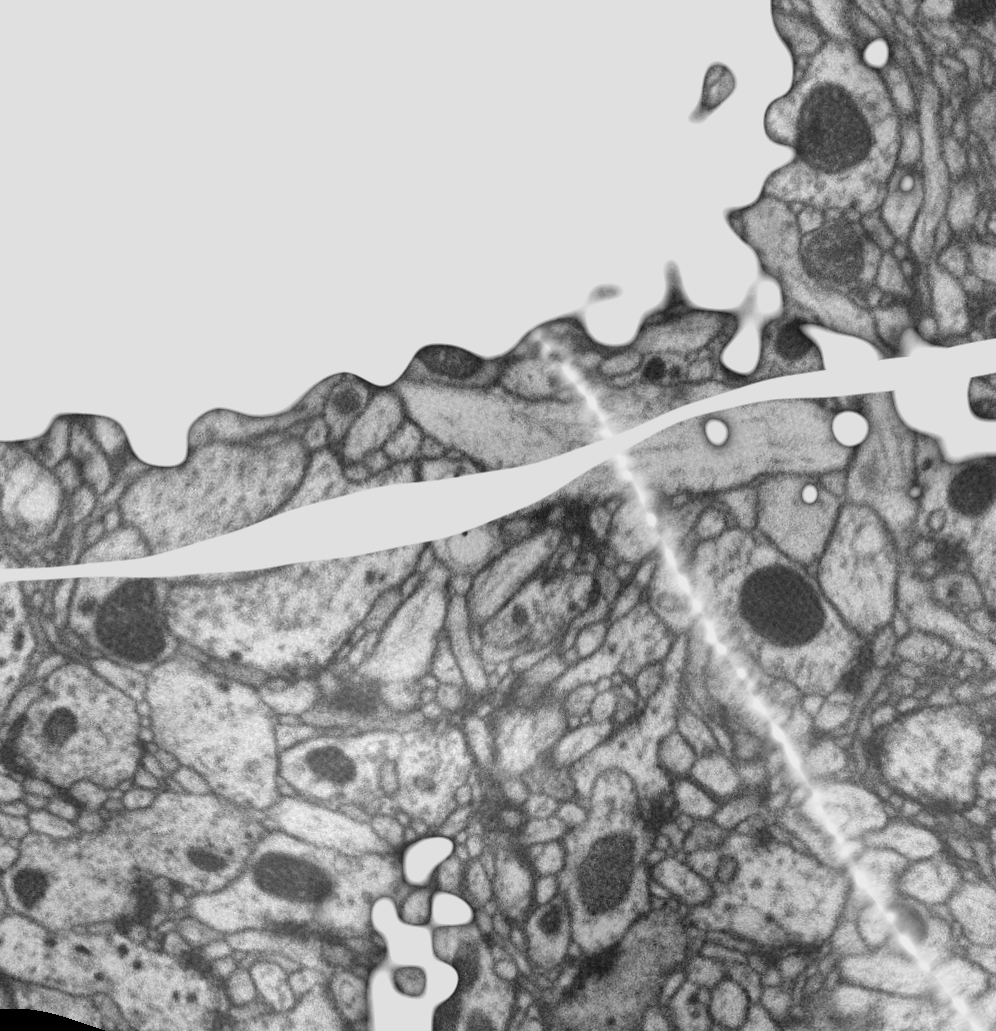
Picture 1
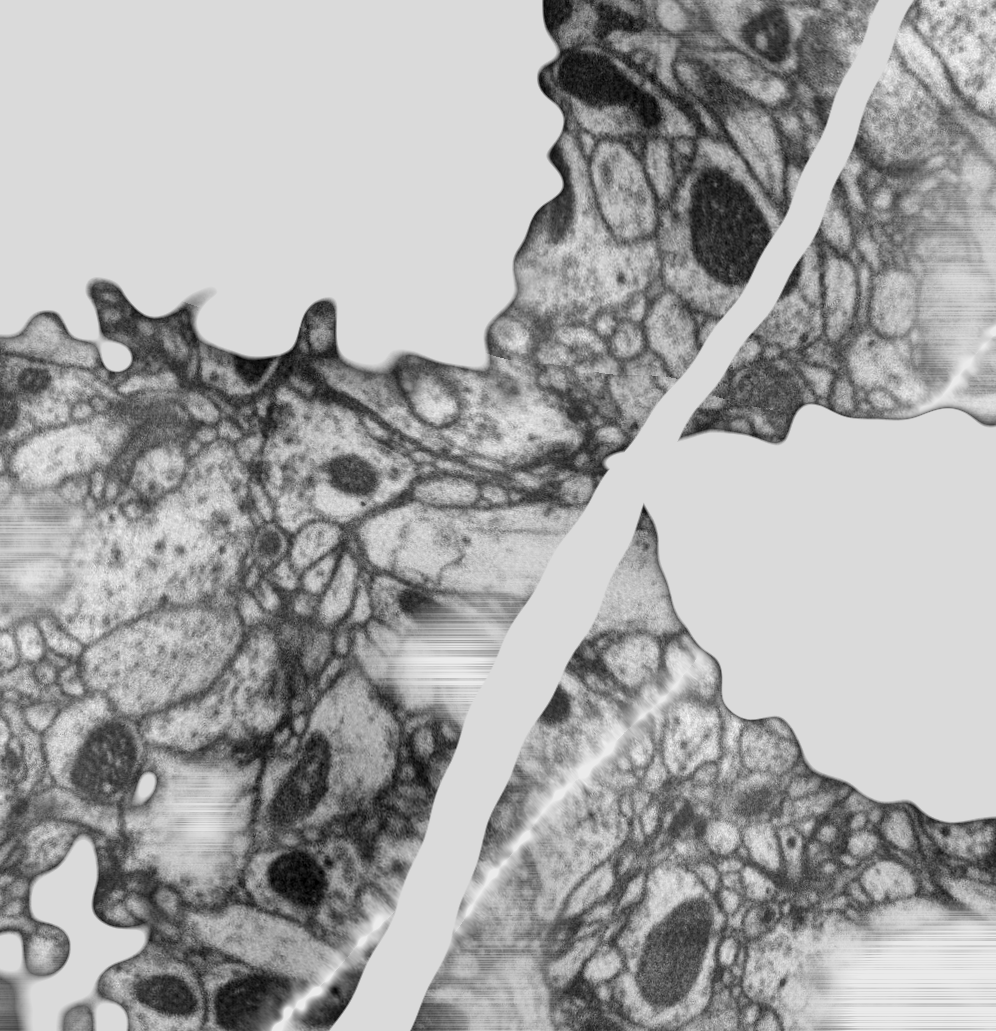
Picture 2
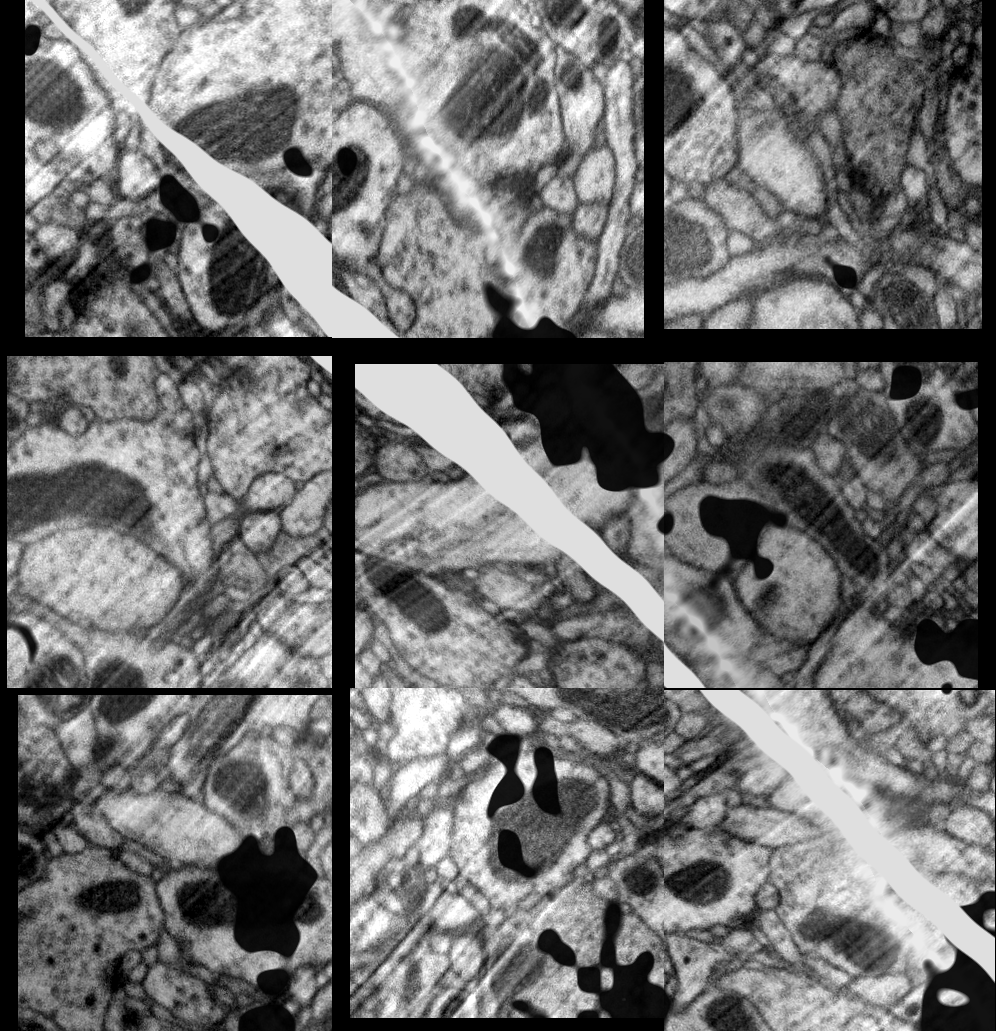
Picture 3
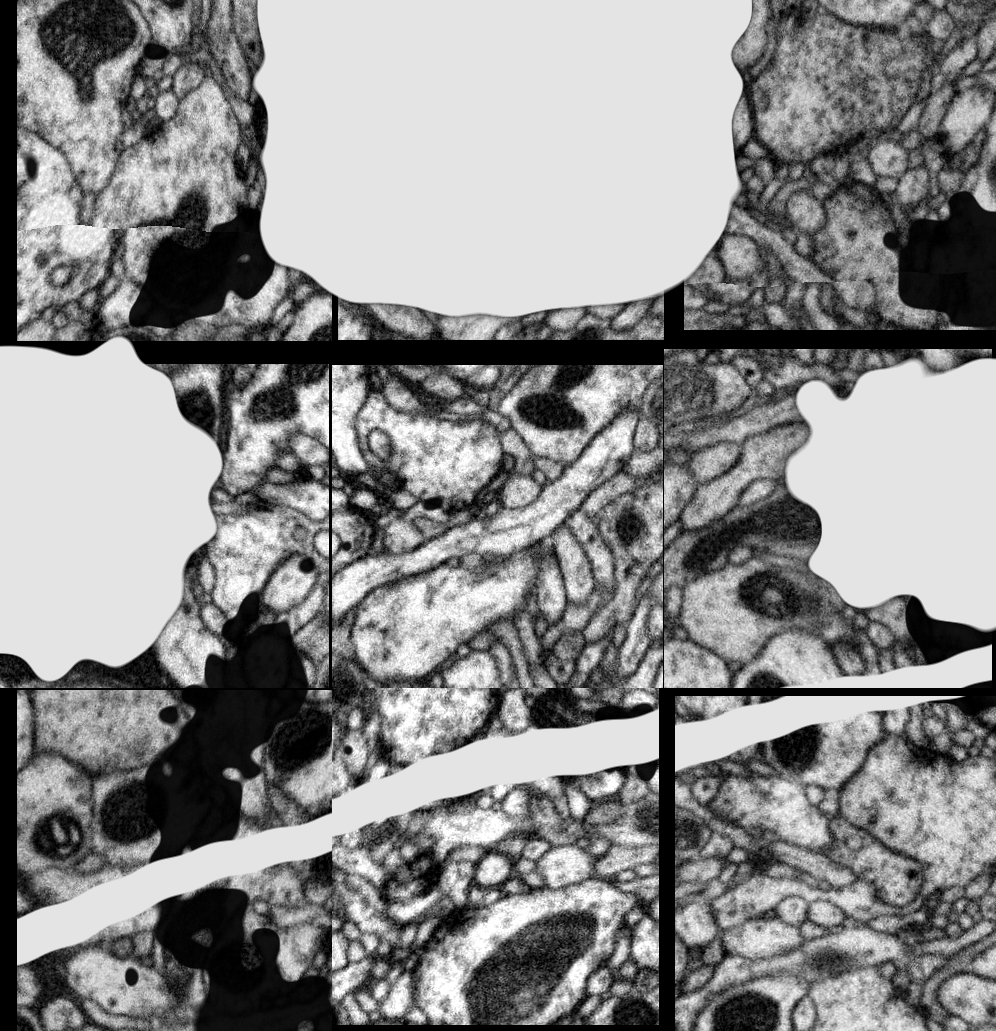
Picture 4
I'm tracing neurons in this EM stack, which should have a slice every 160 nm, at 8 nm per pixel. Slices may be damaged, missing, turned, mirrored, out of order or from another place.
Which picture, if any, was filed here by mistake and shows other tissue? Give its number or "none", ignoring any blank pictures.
none

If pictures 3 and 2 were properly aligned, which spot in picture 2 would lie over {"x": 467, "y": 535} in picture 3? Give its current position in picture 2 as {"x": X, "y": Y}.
{"x": 516, "y": 566}

